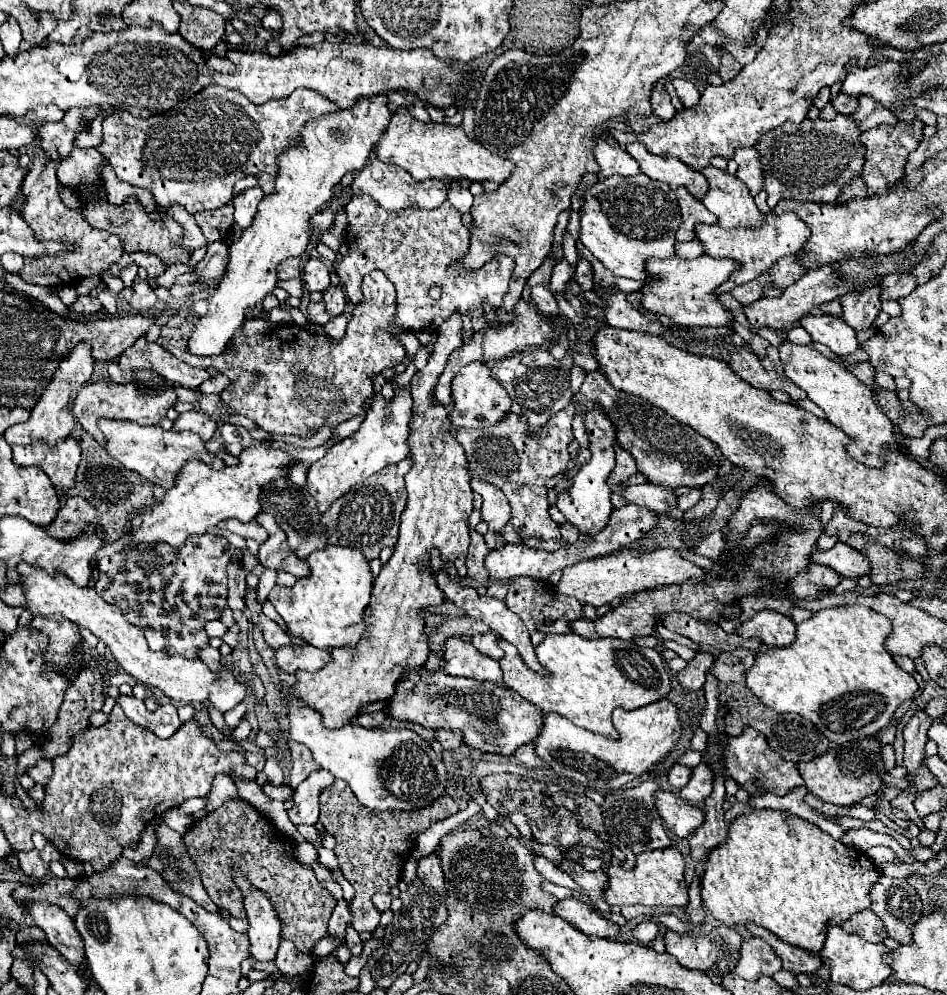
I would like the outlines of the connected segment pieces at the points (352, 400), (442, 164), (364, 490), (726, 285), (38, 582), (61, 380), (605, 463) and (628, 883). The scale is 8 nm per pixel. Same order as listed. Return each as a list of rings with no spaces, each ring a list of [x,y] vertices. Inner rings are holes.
[[[375,270],[363,278],[361,292],[363,300],[353,308],[353,318],[347,326],[345,338],[335,340],[333,344],[299,326],[279,326],[275,332],[257,334],[251,340],[243,330],[237,330],[225,354],[197,358],[189,354],[185,346],[197,318],[189,318],[181,328],[163,326],[157,344],[179,360],[191,362],[191,366],[213,366],[229,376],[231,384],[221,392],[221,400],[229,404],[235,414],[251,418],[259,428],[271,434],[311,438],[321,426],[333,428],[361,414],[365,402],[373,398],[369,376],[393,368],[405,358],[403,346],[395,340],[399,330],[393,330],[391,326],[395,314],[395,286]],[[231,348],[235,348],[235,352],[231,352]]]
[[[399,108],[391,116],[391,124],[383,132],[381,140],[373,146],[377,160],[395,164],[407,170],[415,180],[427,178],[465,178],[469,182],[493,180],[497,184],[505,182],[513,170],[509,160],[491,154],[481,144],[471,142],[461,126],[449,126],[445,122],[421,124],[417,122],[407,108]]]
[[[411,456],[383,468],[381,472],[367,478],[359,486],[353,486],[343,498],[337,498],[333,506],[323,514],[323,524],[329,528],[329,542],[335,546],[347,546],[363,552],[367,560],[379,556],[385,546],[395,546],[399,518],[407,504],[407,492],[403,490],[403,478],[411,470]]]
[[[785,212],[781,216],[767,214],[763,226],[753,228],[753,230],[751,228],[721,230],[717,224],[711,224],[711,226],[709,224],[699,224],[699,226],[695,226],[695,234],[697,234],[697,240],[703,244],[703,250],[705,250],[707,256],[711,256],[711,258],[731,258],[739,266],[739,270],[735,270],[735,274],[731,274],[731,278],[727,282],[723,282],[723,286],[719,286],[721,292],[729,292],[735,286],[741,286],[741,284],[751,282],[757,276],[765,274],[767,270],[773,268],[777,258],[793,256],[795,252],[799,252],[805,246],[807,238],[809,238],[807,226],[793,212]]]
[[[19,564],[17,568],[21,572],[21,586],[25,590],[25,598],[27,598],[27,608],[33,614],[61,614],[67,620],[89,628],[99,640],[103,640],[113,658],[119,662],[119,666],[133,676],[137,682],[143,682],[145,686],[153,686],[159,688],[167,698],[175,700],[175,702],[183,702],[183,704],[193,704],[193,702],[205,702],[209,700],[217,710],[227,712],[231,708],[235,708],[243,696],[245,696],[245,684],[241,684],[235,674],[225,668],[219,666],[217,670],[207,668],[199,658],[183,658],[183,656],[169,656],[163,652],[153,652],[143,636],[143,630],[139,630],[139,626],[127,622],[121,614],[121,610],[113,604],[107,604],[93,588],[79,588],[73,582],[69,582],[67,576],[63,574],[55,574],[49,576],[43,570],[39,570],[37,566],[27,566],[27,564]]]
[[[79,342],[73,350],[69,350],[69,354],[59,362],[55,376],[51,378],[51,382],[47,384],[47,390],[43,390],[43,394],[39,396],[39,402],[31,408],[31,416],[27,422],[23,424],[15,424],[11,428],[5,430],[3,438],[13,446],[13,444],[31,444],[33,440],[43,440],[51,446],[55,446],[59,440],[67,438],[75,426],[75,418],[71,414],[71,402],[75,398],[75,394],[79,392],[79,388],[91,378],[93,374],[93,358],[91,358],[91,344],[89,342]]]
[[[595,406],[591,412],[585,414],[585,428],[589,438],[591,460],[579,468],[573,476],[573,488],[569,492],[561,492],[557,496],[557,508],[565,514],[567,522],[571,522],[581,534],[597,534],[609,522],[611,516],[611,488],[607,486],[607,478],[615,466],[615,452],[613,446],[617,444],[617,428],[611,424],[607,414]]]
[[[675,848],[653,850],[637,856],[637,864],[633,870],[623,870],[619,862],[611,862],[607,876],[609,888],[605,890],[605,900],[611,906],[687,906],[687,884],[685,884],[685,860]]]

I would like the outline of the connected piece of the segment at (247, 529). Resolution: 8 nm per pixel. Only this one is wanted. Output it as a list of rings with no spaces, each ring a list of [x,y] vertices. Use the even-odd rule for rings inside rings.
[[[233,518],[233,520],[227,520],[227,522],[225,522],[225,528],[231,530],[231,532],[241,534],[243,538],[251,538],[251,540],[255,540],[255,542],[259,542],[259,544],[267,540],[267,532],[265,532],[265,528],[259,526],[255,518],[253,518],[251,522],[247,522],[247,524],[243,524],[243,522],[235,522],[235,518]]]

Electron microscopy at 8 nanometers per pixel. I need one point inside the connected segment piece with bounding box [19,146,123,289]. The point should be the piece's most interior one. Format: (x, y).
(95, 250)

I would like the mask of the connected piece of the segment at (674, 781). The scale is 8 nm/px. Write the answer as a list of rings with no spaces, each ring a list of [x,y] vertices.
[[[675,764],[671,770],[669,770],[669,784],[677,790],[681,790],[691,778],[691,768],[689,766],[683,766],[683,764]]]

